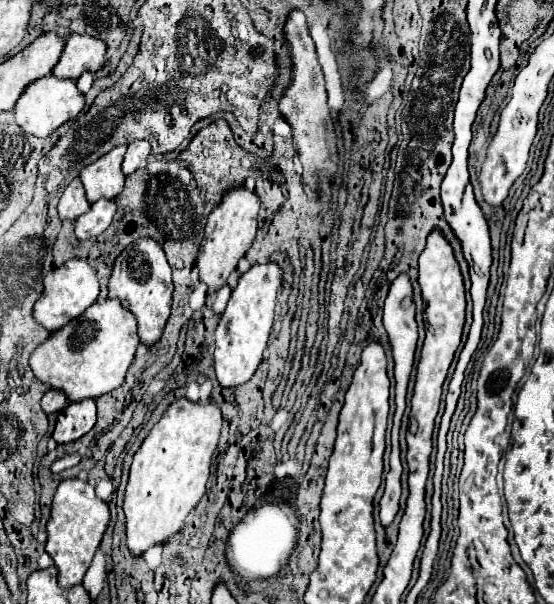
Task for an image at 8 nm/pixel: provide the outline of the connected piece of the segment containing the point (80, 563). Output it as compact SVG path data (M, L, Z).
M80 478L62 480L58 484L50 506L50 520L46 524L46 534L48 534L46 552L54 560L54 566L58 568L58 584L62 588L72 588L82 582L88 564L100 546L108 522L110 522L110 508L94 494L92 484Z

